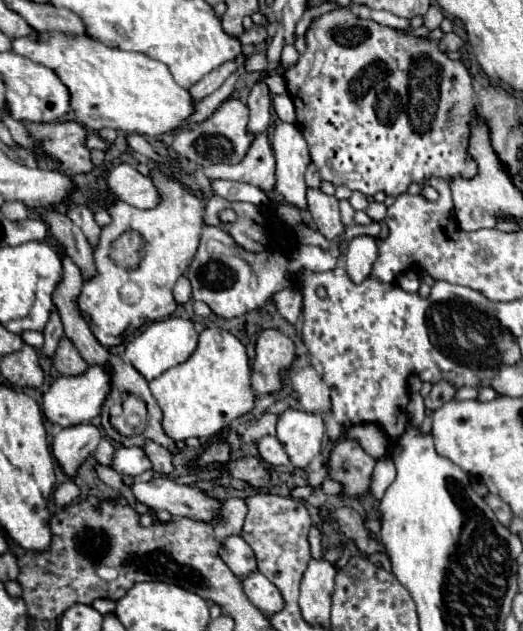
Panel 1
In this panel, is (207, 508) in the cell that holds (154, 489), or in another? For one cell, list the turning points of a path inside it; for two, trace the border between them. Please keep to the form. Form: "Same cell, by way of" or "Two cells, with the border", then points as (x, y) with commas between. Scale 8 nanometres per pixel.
Same cell, by way of (181, 499)

